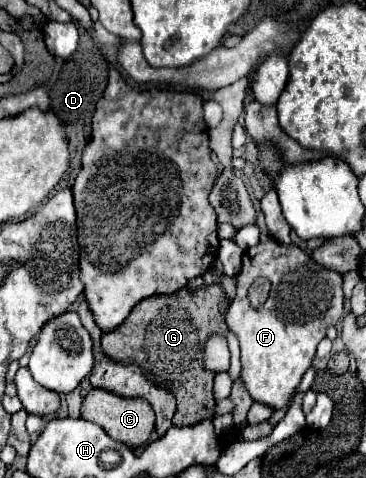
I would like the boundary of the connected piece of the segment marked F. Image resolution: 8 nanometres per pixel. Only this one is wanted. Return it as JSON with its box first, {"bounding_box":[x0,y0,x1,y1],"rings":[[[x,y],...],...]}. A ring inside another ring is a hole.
{"bounding_box":[225,235,343,411],"rings":[[[263,235],[257,247],[243,253],[243,265],[235,281],[237,295],[225,321],[241,345],[241,379],[255,403],[281,411],[311,367],[315,349],[325,339],[327,329],[343,319],[343,277],[315,263],[299,245],[283,245],[275,237]],[[257,277],[271,281],[269,299],[261,309],[253,309],[247,301],[247,289]]]}

